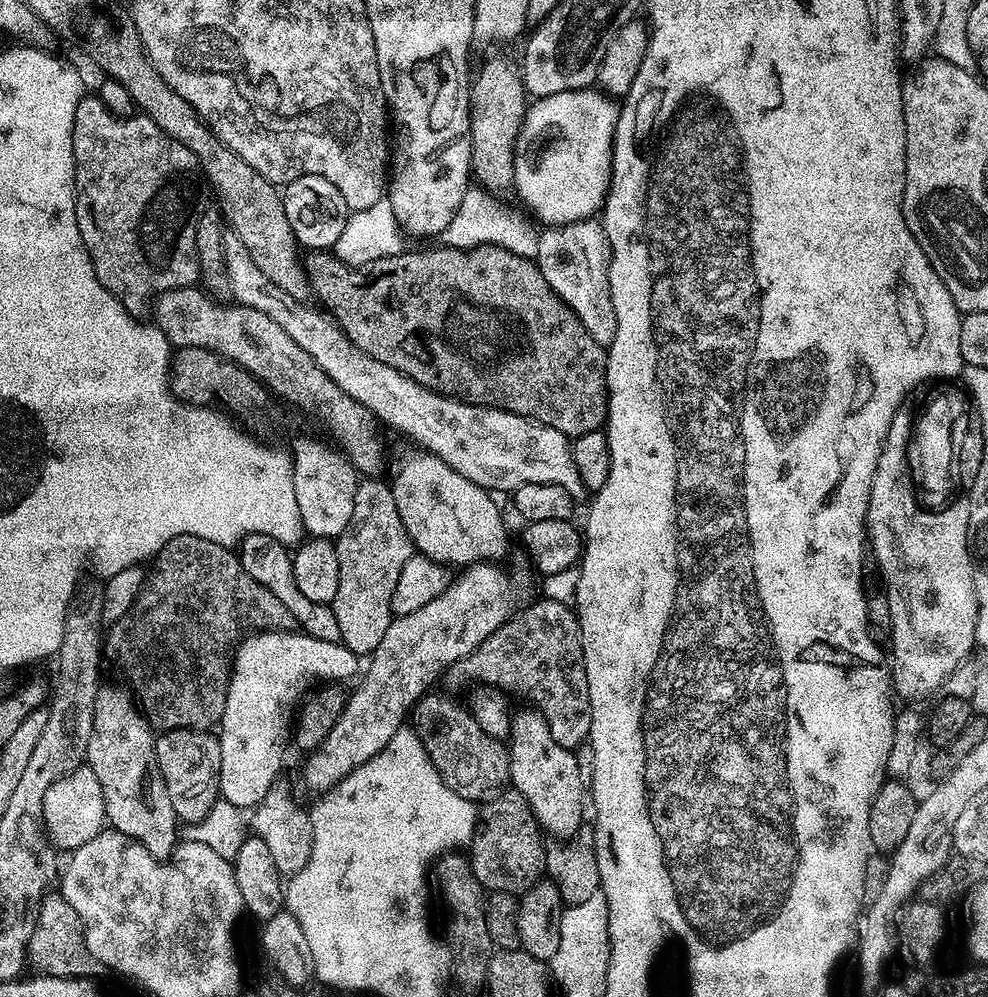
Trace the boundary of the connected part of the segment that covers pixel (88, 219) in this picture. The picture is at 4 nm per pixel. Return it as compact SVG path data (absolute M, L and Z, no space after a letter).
M88 94L81 95L76 113L74 114L74 126L72 127L72 149L76 159L76 217L78 218L78 230L82 234L82 242L92 259L92 265L96 271L98 282L110 290L118 298L120 305L126 309L130 315L140 318L143 312L149 311L150 305L157 297L163 295L169 290L178 290L179 288L191 288L201 279L200 262L198 260L198 246L196 245L196 231L198 230L198 218L202 218L204 209L209 207L210 188L206 183L206 177L202 170L202 162L182 142L178 142L170 134L163 132L150 118L143 114L135 116L115 116L100 101L99 95Z

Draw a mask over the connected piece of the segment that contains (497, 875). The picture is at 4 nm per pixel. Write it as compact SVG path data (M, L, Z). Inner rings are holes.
M504 790L479 805L470 859L474 878L478 878L488 892L523 894L531 890L545 875L545 851L545 833L536 820L530 802L521 792Z

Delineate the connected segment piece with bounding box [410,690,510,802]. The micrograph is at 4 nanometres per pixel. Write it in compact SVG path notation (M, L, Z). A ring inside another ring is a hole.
M436 690L425 694L410 711L410 727L418 734L430 762L438 774L462 798L483 801L499 793L509 783L508 745L498 738L490 738L463 703L439 696Z

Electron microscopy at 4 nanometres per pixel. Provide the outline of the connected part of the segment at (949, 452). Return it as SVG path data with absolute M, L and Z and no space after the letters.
M944 390L934 395L913 423L911 441L908 443L907 461L910 462L912 480L917 489L924 488L930 496L953 495L956 472L953 458L953 424L968 410L968 396L965 391Z

